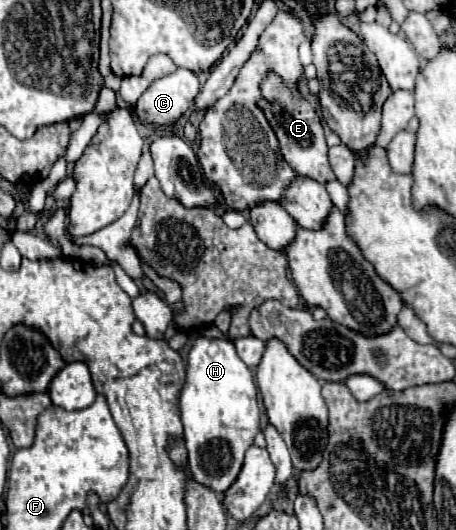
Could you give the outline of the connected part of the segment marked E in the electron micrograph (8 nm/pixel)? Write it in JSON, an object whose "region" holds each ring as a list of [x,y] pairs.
{"region":[[[276,73],[266,75],[266,79],[260,83],[260,93],[262,97],[258,101],[258,107],[264,111],[264,117],[274,129],[286,163],[298,175],[316,179],[318,183],[326,183],[328,179],[334,179],[334,173],[328,163],[328,145],[324,139],[324,129],[314,107],[300,95],[298,89],[286,87],[286,83]]]}

